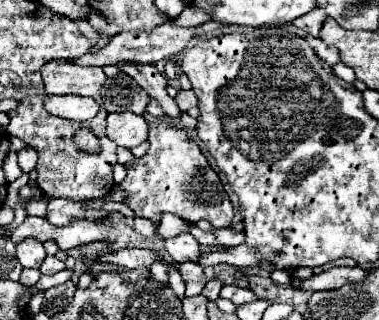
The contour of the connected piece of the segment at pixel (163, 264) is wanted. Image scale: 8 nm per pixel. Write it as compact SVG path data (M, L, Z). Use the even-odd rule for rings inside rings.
M162 259L162 261L156 261L150 269L152 269L152 279L158 281L162 287L168 287L168 265L170 267L176 267L174 263Z

